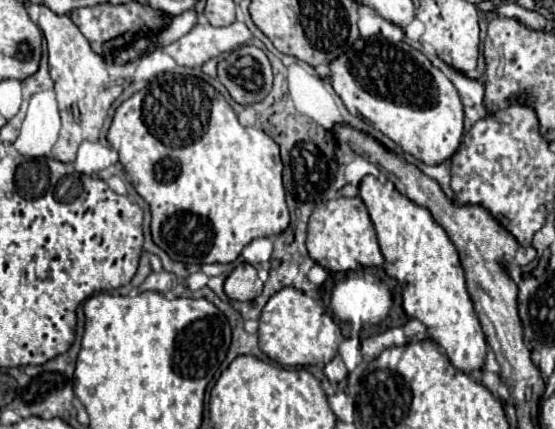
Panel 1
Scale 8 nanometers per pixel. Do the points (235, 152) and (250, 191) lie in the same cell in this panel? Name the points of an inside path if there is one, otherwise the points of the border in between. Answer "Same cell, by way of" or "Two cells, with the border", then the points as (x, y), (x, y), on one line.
Same cell, by way of (242, 169)

